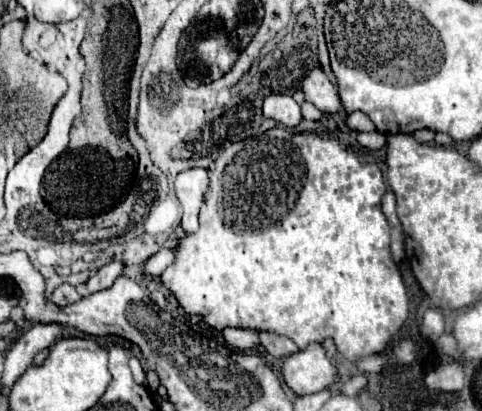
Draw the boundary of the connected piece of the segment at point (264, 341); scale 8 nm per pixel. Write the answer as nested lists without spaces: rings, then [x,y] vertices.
[[[262,332],[260,344],[266,348],[268,354],[272,354],[276,358],[284,358],[284,356],[298,352],[298,346],[290,338],[284,338],[284,336],[274,334],[274,332]]]

